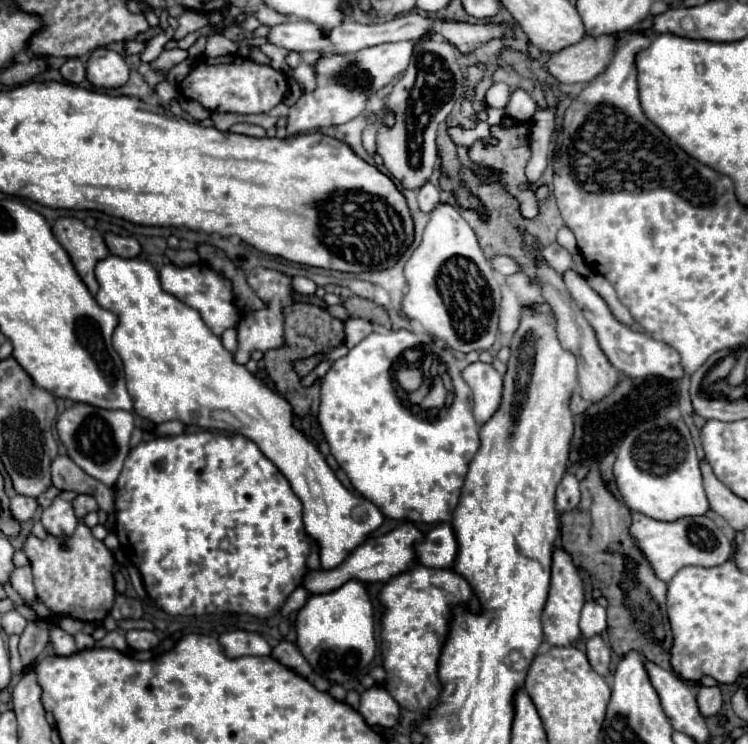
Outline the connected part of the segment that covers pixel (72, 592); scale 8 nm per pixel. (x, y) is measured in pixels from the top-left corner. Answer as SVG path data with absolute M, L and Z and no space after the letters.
M78 523L74 535L68 539L68 549L60 549L60 539L48 535L48 539L28 537L22 549L32 565L34 587L38 599L42 599L50 611L58 617L74 617L80 621L100 621L104 619L114 603L114 555L104 545L92 537L90 529L84 523Z

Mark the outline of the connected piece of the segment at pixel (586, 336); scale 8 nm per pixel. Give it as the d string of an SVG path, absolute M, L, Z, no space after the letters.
M536 261L536 273L538 273L538 281L542 283L544 289L544 301L550 303L554 315L556 315L556 331L558 331L558 339L562 343L564 349L570 349L576 359L578 359L578 385L580 385L580 395L590 401L602 401L608 393L612 393L612 389L618 385L618 369L610 365L610 361L606 359L606 355L602 353L594 329L590 327L590 323L586 321L586 317L582 315L582 311L578 309L578 305L572 301L572 295L568 293L562 277L552 271L550 267L546 267L546 263Z

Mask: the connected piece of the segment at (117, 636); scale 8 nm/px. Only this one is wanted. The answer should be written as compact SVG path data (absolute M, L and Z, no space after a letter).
M116 629L112 633L108 633L102 641L96 643L96 647L110 647L110 649L118 649L118 651L128 651L128 645L126 645L126 639L124 639L124 631L122 629Z

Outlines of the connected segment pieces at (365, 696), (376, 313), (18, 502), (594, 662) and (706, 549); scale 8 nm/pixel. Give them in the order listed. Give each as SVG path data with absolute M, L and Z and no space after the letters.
M374 685L360 695L358 711L368 725L394 727L400 719L400 707L396 699L382 685Z
M352 295L352 297L348 297L348 299L344 301L344 307L346 307L346 311L348 311L350 317L362 317L362 319L366 319L366 321L384 325L386 329L392 327L388 313L386 313L382 307L376 307L376 305L374 305L372 301L368 301L368 299L362 299L362 297Z
M16 495L10 503L10 509L12 509L12 515L18 519L18 521L28 521L32 519L32 515L36 513L38 509L38 501L34 497L24 497L24 495Z
M592 637L588 639L586 643L586 655L588 655L588 661L592 665L592 669L606 677L610 673L610 661L612 661L612 655L610 655L610 647L606 645L606 641L602 637Z
M632 513L632 527L630 533L638 541L638 547L648 557L654 573L662 581L670 581L682 567L700 565L700 567L716 567L730 559L732 545L716 525L714 519L702 517L684 517L672 523L650 519L642 513Z

